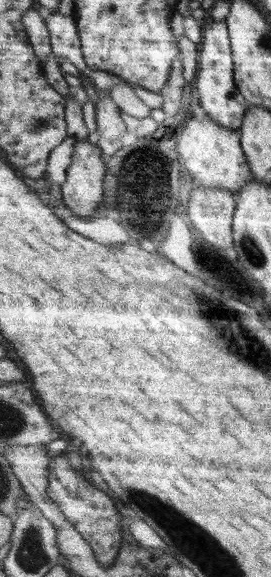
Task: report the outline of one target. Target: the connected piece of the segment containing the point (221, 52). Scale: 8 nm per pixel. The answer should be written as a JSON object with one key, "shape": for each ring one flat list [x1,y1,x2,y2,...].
{"shape":[[222,20,204,25,200,44,195,85,196,91,199,93,200,104,206,112,206,116,213,119,218,125,238,130,242,125,244,114,248,111,249,105,242,94,238,92,234,83,234,62,227,23]]}

